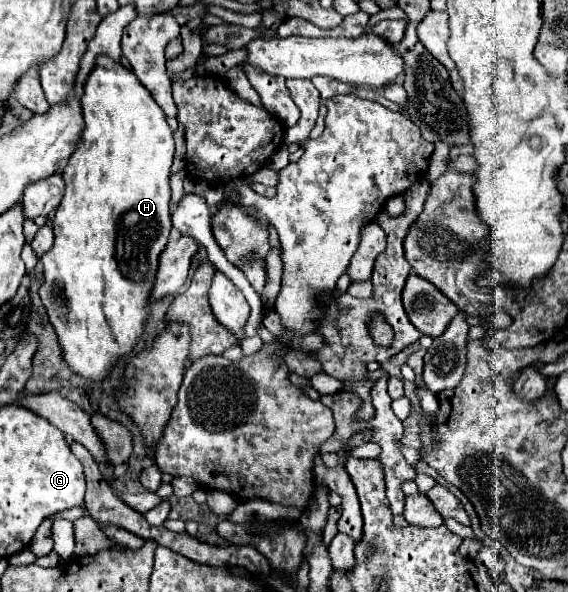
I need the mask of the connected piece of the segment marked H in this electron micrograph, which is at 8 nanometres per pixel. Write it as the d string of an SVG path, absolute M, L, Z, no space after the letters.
M97 57L95 69L89 73L87 83L83 87L83 95L81 95L81 113L83 113L83 121L85 121L85 129L81 133L81 139L75 147L75 151L71 153L65 169L63 169L63 181L65 181L65 195L61 205L57 207L55 219L53 219L53 231L55 231L55 245L49 253L45 253L41 257L43 261L43 269L45 269L45 281L39 289L39 295L43 299L43 305L49 313L49 319L59 335L61 341L61 349L63 349L63 359L67 361L69 369L79 373L85 379L91 381L101 381L107 377L107 373L113 369L117 357L121 353L129 353L133 349L133 345L137 343L137 339L141 337L143 331L143 321L149 315L149 291L155 283L155 273L157 273L157 259L159 253L165 249L167 245L167 237L171 231L171 215L169 215L169 199L171 199L171 189L169 189L169 169L173 163L173 151L175 151L175 143L173 143L173 131L165 121L165 113L163 109L155 103L155 99L151 97L151 93L141 85L141 81L135 77L135 73L127 67L123 67L119 61L113 61L111 57Z

